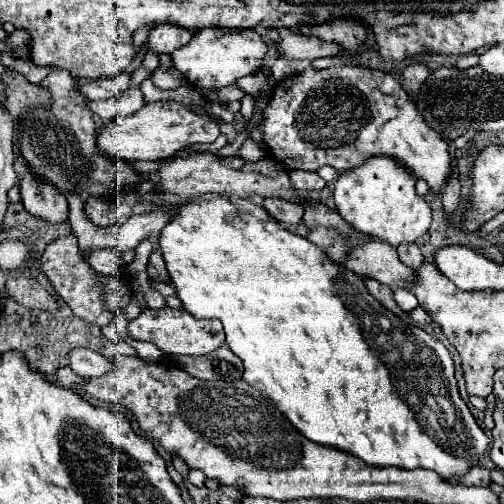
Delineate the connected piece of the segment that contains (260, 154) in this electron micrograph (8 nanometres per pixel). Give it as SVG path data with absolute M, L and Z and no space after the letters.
M248 137L248 141L242 145L242 149L240 149L240 155L244 155L244 159L250 159L250 161L258 161L258 159L264 159L264 149L262 147L258 147L250 137Z

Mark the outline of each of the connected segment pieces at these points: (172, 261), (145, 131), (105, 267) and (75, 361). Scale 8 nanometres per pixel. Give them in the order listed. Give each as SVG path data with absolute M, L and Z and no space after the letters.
M200 197L194 201L178 203L176 217L172 217L170 223L160 231L160 251L166 263L166 271L170 275L170 283L176 289L176 297L182 301L184 309L192 313L196 319L222 321L228 347L244 363L242 379L260 393L264 393L264 397L272 399L276 407L288 417L288 421L310 441L352 453L368 465L400 467L400 469L422 467L436 471L442 479L448 479L452 475L462 477L474 465L478 465L480 457L486 453L490 439L478 427L478 423L470 415L470 409L460 399L454 379L454 363L448 349L424 329L400 319L398 315L382 307L382 303L368 293L364 279L360 275L352 273L344 265L332 265L332 261L328 261L328 257L324 257L324 253L320 253L320 249L316 249L316 245L312 245L306 237L302 239L300 235L292 235L288 229L278 225L276 219L272 219L262 205L256 205L246 199L228 199L228 197L212 197L212 199Z
M156 101L144 105L140 111L128 117L120 117L104 125L98 133L98 149L126 161L168 161L182 149L192 151L198 145L214 143L218 135L220 127L212 119L196 115L176 101Z
M96 249L96 251L92 251L90 257L88 257L88 263L96 273L112 275L112 277L114 277L114 267L118 267L118 269L124 267L124 263L120 263L120 255L116 251L112 251L112 249Z
M72 349L68 359L70 359L70 369L84 379L100 377L114 369L112 361L108 361L106 357L102 357L96 351L90 351L90 349Z

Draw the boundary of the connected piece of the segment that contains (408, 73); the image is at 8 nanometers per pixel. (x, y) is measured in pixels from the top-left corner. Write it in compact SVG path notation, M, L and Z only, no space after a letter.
M416 63L416 65L408 65L402 75L404 75L404 79L416 79L422 83L430 75L430 69L424 63Z

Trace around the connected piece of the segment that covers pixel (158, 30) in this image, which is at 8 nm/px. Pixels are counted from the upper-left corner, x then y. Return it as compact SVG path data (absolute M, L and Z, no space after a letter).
M156 25L150 31L148 47L154 53L172 53L186 45L192 39L192 31L182 29L180 25Z

